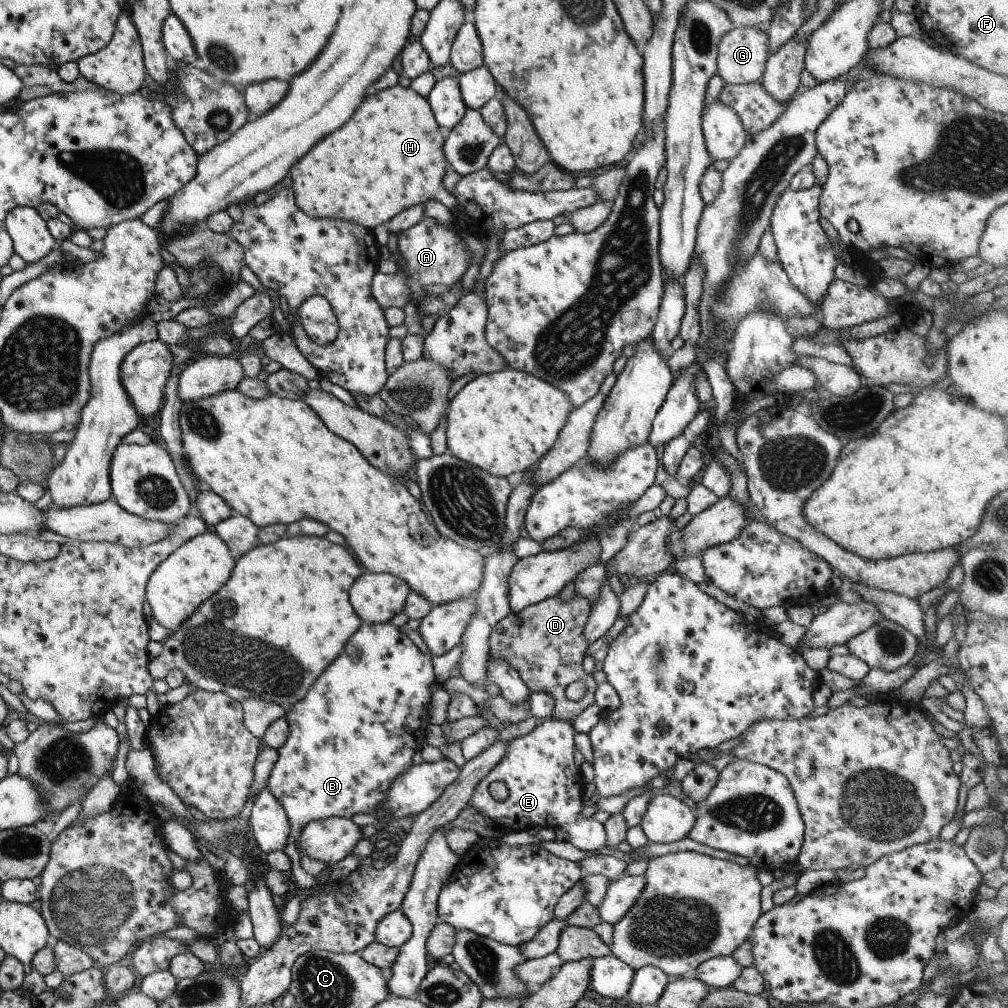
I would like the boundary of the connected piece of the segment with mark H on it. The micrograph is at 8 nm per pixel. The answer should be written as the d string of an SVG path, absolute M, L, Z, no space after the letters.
M396 85L369 94L365 104L357 108L357 114L353 114L345 126L317 142L317 146L290 166L288 171L295 204L306 217L349 221L371 230L410 206L435 199L452 213L458 212L456 221L459 226L471 224L471 218L460 210L456 198L442 187L442 176L447 168L442 153L444 136L426 98L417 95L410 87Z

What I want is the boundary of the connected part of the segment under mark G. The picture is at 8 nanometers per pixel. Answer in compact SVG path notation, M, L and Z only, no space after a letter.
M735 27L717 45L716 72L725 84L759 81L769 56L768 33L753 27Z

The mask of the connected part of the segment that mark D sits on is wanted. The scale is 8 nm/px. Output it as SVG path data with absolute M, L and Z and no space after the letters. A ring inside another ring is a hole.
M577 594L571 602L563 603L559 597L549 597L516 613L507 613L493 628L488 638L488 656L505 659L513 667L529 692L549 693L554 698L552 718L573 720L578 712L594 702L595 681L582 667L587 644L583 638L589 602ZM571 682L582 683L582 698L568 700L563 691Z

